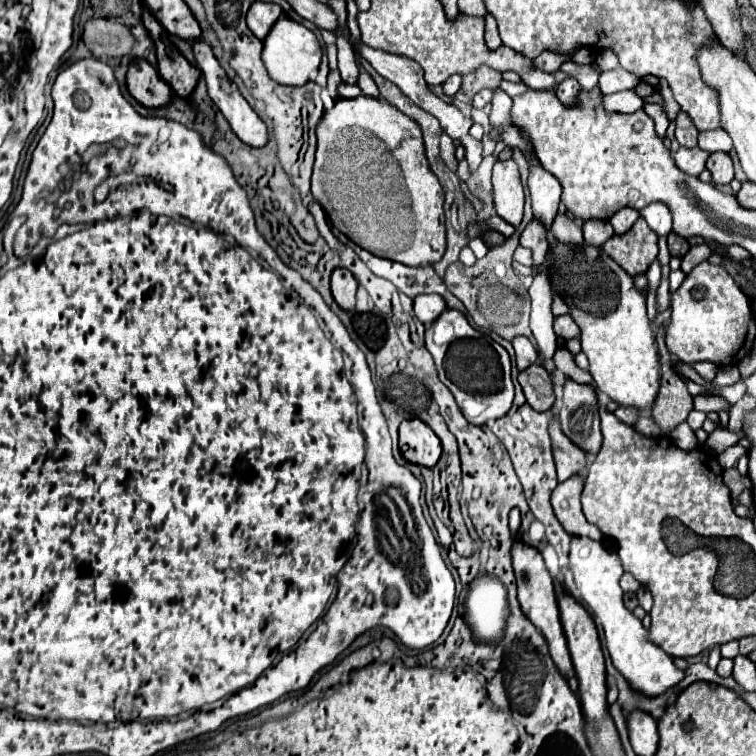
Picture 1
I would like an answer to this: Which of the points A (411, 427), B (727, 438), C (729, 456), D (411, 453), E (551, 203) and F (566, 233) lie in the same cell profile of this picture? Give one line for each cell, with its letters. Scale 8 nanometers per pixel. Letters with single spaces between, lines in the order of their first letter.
A D
B
C
E
F

